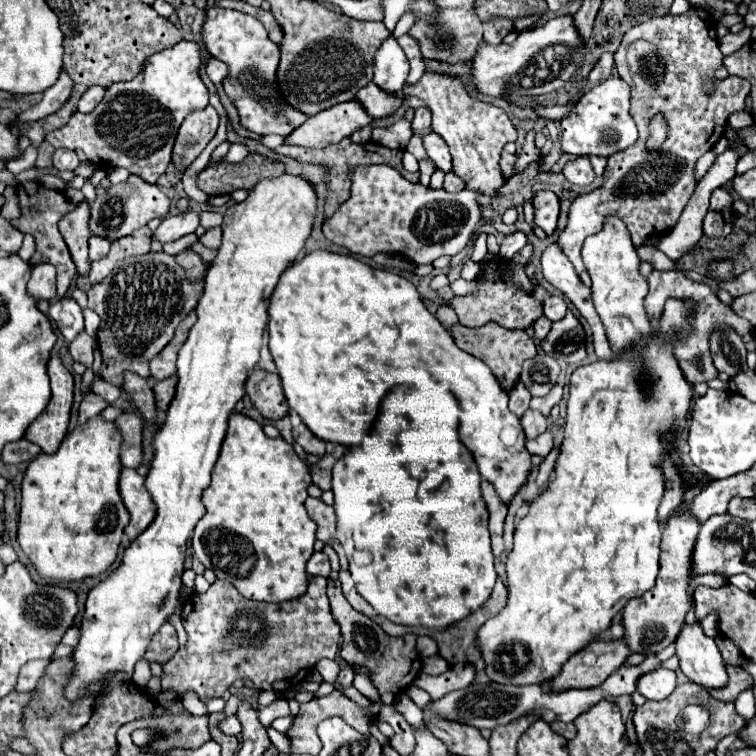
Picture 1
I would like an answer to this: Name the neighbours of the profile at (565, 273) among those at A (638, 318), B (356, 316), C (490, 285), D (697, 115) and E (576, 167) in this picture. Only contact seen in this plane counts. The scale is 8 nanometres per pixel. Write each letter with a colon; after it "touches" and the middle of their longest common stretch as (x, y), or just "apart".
A: touches (601, 321)
B: apart
C: apart
D: touches (568, 258)
E: apart

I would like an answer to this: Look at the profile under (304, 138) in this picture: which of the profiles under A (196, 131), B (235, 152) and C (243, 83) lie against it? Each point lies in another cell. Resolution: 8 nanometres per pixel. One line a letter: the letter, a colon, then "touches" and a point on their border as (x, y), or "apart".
A: apart
B: apart
C: touches (298, 127)

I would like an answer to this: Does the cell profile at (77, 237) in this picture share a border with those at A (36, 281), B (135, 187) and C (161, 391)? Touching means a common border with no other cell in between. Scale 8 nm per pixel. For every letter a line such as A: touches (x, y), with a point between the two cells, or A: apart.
A: apart
B: touches (88, 223)
C: apart

